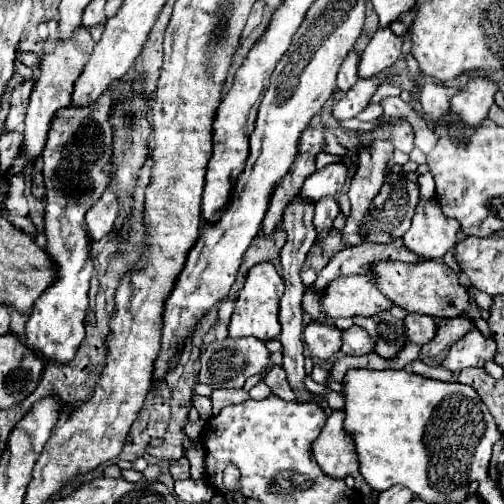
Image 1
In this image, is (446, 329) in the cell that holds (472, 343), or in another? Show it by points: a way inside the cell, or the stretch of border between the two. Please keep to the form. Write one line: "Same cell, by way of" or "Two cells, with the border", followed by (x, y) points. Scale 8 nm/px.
Two cells, with the border (447, 352), (448, 349), (452, 348), (453, 344), (456, 344), (462, 337), (465, 337), (466, 333), (470, 332), (470, 329), (475, 329), (476, 327)

